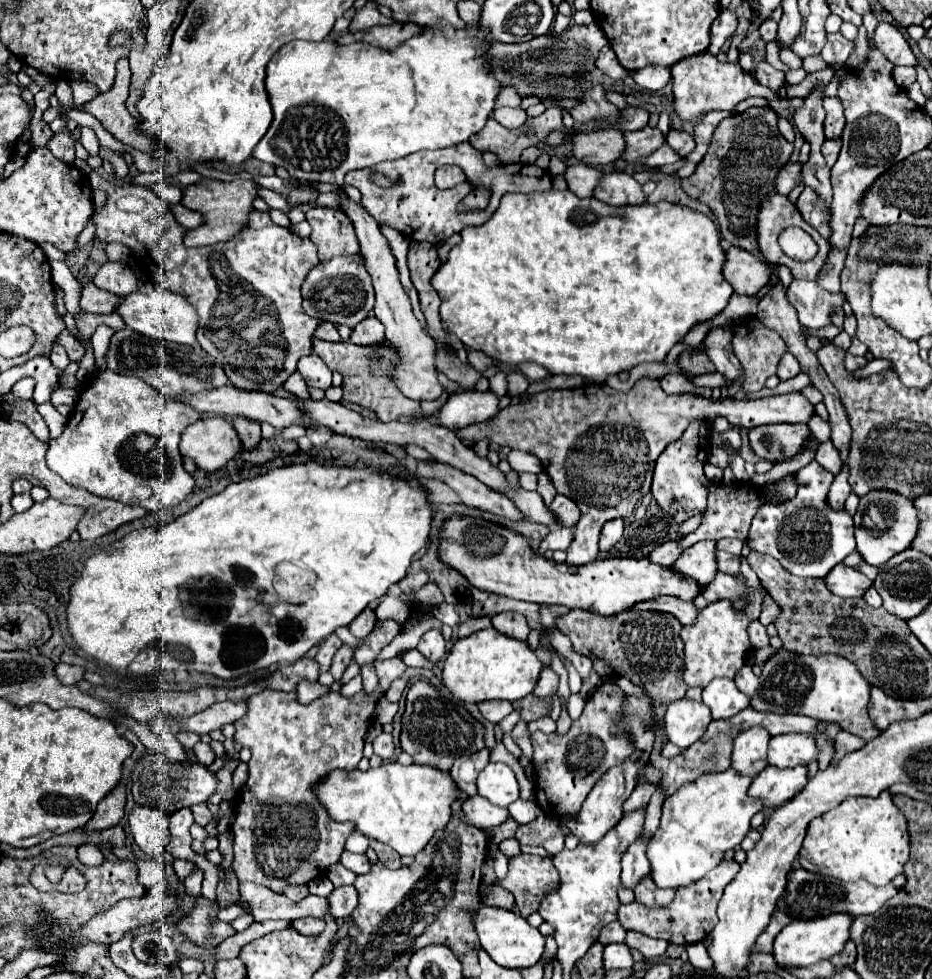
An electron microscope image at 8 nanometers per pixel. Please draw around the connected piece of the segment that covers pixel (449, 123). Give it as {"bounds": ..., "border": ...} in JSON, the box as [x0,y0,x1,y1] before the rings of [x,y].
{"bounds":[252,22,502,184],"border":[[[440,22],[434,26],[426,26],[426,30],[406,42],[402,42],[398,48],[394,50],[380,50],[374,46],[366,46],[366,44],[350,44],[350,46],[338,46],[332,40],[322,40],[322,42],[288,42],[284,44],[268,62],[268,70],[266,70],[266,90],[270,96],[270,104],[274,110],[274,120],[268,128],[268,132],[264,134],[264,138],[258,142],[258,146],[254,148],[252,156],[268,162],[272,166],[282,166],[290,172],[292,178],[296,180],[314,180],[314,182],[334,182],[334,184],[344,184],[344,176],[350,170],[362,170],[362,168],[372,168],[380,162],[386,160],[396,160],[396,158],[404,158],[408,154],[420,152],[420,150],[440,150],[440,148],[448,148],[460,142],[466,142],[472,134],[480,132],[486,124],[486,120],[490,118],[492,110],[494,110],[494,102],[496,96],[500,94],[502,86],[500,82],[494,78],[492,70],[490,70],[490,62],[486,58],[486,50],[490,48],[490,30],[484,26],[464,26],[464,28],[454,28],[448,22]]]}

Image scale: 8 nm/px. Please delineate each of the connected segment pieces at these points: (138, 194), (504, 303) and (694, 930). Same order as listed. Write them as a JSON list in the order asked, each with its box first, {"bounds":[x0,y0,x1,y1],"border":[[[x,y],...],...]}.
[{"bounds":[90,170,320,392],"border":[[[96,170],[90,174],[90,184],[92,188],[104,190],[108,196],[106,206],[96,214],[96,236],[102,242],[122,242],[132,248],[152,282],[168,292],[182,294],[194,306],[198,314],[196,338],[200,346],[220,362],[236,388],[272,392],[296,372],[298,360],[312,352],[310,338],[320,324],[320,320],[304,314],[300,306],[300,286],[308,272],[320,262],[312,240],[300,238],[292,230],[276,226],[268,212],[252,210],[246,226],[232,240],[204,248],[186,248],[182,244],[186,228],[176,222],[168,204],[160,200],[150,188],[138,184],[114,186],[112,182],[102,180]]]},{"bounds":[432,190,734,382],"border":[[[546,190],[534,194],[506,194],[490,222],[462,232],[462,242],[450,250],[448,262],[442,264],[434,274],[432,284],[442,298],[440,316],[448,326],[448,334],[458,336],[466,346],[482,350],[490,358],[506,364],[536,362],[548,368],[550,374],[580,374],[594,382],[604,382],[608,376],[628,372],[640,362],[664,362],[672,346],[682,342],[692,326],[708,322],[716,314],[720,314],[734,294],[734,288],[722,276],[724,262],[726,252],[720,246],[716,224],[706,214],[696,212],[688,206],[672,202],[644,202],[642,206],[600,208],[600,200],[596,198],[578,198],[570,190]]]},{"bounds":[618,860,740,944],"border":[[[722,860],[714,870],[710,870],[710,874],[706,874],[698,882],[690,882],[688,886],[682,886],[682,890],[676,890],[676,896],[674,896],[676,900],[672,900],[668,906],[648,908],[644,904],[636,904],[636,902],[632,902],[630,906],[620,906],[618,908],[620,922],[626,930],[638,930],[646,936],[662,938],[662,940],[668,940],[668,942],[674,942],[674,944],[700,942],[718,924],[718,916],[716,916],[718,900],[720,900],[720,896],[726,888],[726,884],[730,884],[734,880],[738,870],[740,870],[738,862]]]}]

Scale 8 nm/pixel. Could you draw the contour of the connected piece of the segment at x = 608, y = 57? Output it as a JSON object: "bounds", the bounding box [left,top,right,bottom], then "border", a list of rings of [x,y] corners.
{"bounds":[596,46,628,80],"border":[[[604,46],[604,50],[600,52],[598,60],[596,60],[596,68],[604,74],[608,74],[612,80],[620,80],[628,76],[628,70],[620,66],[618,58],[614,56],[614,50],[610,50],[610,46]]]}

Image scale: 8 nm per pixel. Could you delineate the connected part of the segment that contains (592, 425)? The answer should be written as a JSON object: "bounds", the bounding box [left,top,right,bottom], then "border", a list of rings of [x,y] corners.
{"bounds":[456,378,814,564],"border":[[[650,378],[638,380],[632,386],[632,390],[626,394],[616,392],[606,384],[584,384],[574,390],[544,390],[538,394],[530,394],[526,402],[520,402],[520,396],[512,400],[514,402],[504,410],[500,410],[496,418],[480,424],[470,424],[458,430],[456,436],[468,438],[474,442],[482,438],[490,438],[492,442],[498,442],[514,450],[528,450],[542,462],[558,494],[564,494],[574,502],[578,502],[580,520],[574,526],[574,542],[566,550],[568,552],[566,564],[588,564],[596,560],[598,536],[600,536],[602,524],[614,518],[626,518],[634,512],[640,498],[650,490],[656,458],[664,452],[664,448],[670,442],[682,436],[682,432],[692,420],[698,420],[698,418],[714,420],[716,416],[724,416],[734,426],[756,428],[762,424],[778,424],[778,422],[806,424],[814,416],[814,406],[798,392],[762,398],[762,400],[716,400],[714,402],[714,400],[698,398],[694,394],[666,394],[664,390],[660,390],[660,382]]]}

